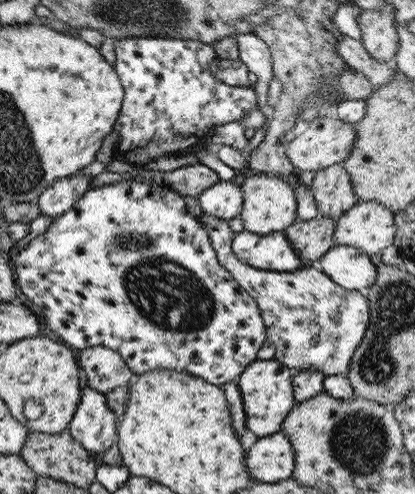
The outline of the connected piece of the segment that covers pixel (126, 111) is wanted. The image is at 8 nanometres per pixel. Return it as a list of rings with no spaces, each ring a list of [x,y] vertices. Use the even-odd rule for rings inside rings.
[[[130,36],[113,41],[115,62],[114,71],[123,87],[123,100],[113,130],[118,135],[115,155],[118,160],[133,167],[141,167],[149,161],[169,155],[185,153],[188,148],[203,145],[207,133],[215,125],[238,122],[250,110],[257,109],[253,87],[231,86],[211,74],[207,66],[216,52],[211,44],[194,40],[181,40],[158,37]]]

